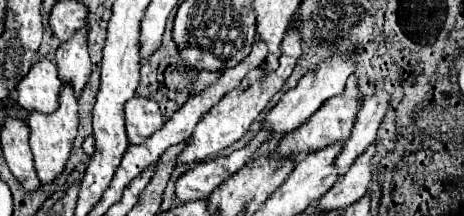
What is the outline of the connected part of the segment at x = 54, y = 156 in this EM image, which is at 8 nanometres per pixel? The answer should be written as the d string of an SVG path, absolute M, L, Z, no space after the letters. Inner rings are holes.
M69 86L61 88L61 96L59 96L59 108L53 112L53 116L43 116L39 112L31 112L29 114L29 128L31 128L31 150L35 156L35 170L37 170L37 178L41 184L51 184L55 182L67 164L67 158L71 154L71 146L73 140L77 136L77 100L75 100L75 92Z

